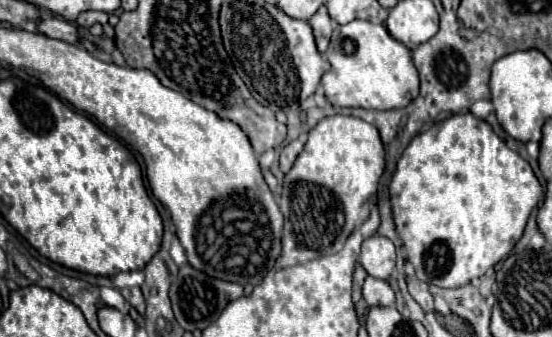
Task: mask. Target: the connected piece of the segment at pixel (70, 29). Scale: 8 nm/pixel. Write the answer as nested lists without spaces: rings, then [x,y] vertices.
[[[45,16],[39,22],[39,30],[49,38],[57,38],[57,40],[63,40],[63,42],[69,42],[69,44],[79,44],[79,40],[81,40],[77,26],[67,22],[67,20],[61,20],[61,18]]]

